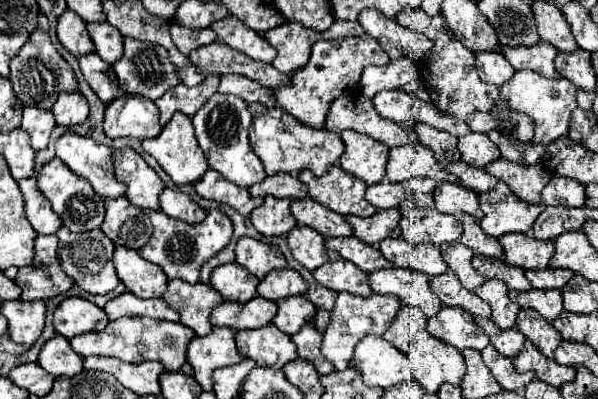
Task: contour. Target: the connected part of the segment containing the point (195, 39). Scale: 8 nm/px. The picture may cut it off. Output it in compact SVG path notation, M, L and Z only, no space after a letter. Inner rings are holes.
M177 22L171 24L169 32L173 36L173 42L175 42L177 50L183 50L183 52L191 52L191 50L195 50L203 44L209 44L209 42L217 40L217 34L211 28L193 30L193 28L187 28L187 26L179 26Z

